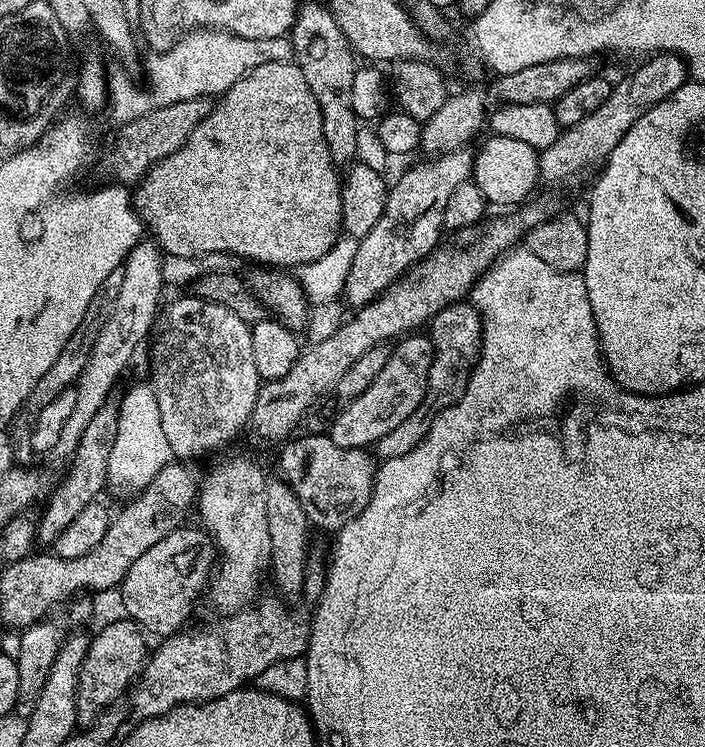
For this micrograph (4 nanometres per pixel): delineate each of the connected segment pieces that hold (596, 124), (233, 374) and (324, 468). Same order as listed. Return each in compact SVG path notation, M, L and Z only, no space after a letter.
M661 52L647 57L629 76L624 76L613 83L610 90L610 98L594 110L587 118L582 118L578 126L563 129L554 146L543 149L540 152L540 184L548 188L560 188L563 184L571 182L575 176L583 174L587 168L603 165L608 156L622 142L626 130L646 114L662 98L670 98L674 90L689 83L688 66L681 56L675 56L673 52Z
M195 294L184 296L166 308L157 315L154 335L150 340L150 383L158 398L162 431L166 434L166 442L170 442L173 457L192 462L195 456L204 456L207 452L216 452L226 447L243 428L245 431L249 427L262 381L254 366L254 354L250 347L251 327L242 322L238 314L226 310L226 306L218 306L218 302L204 300Z
M326 434L299 436L281 447L285 448L280 452L279 475L284 483L292 487L298 502L302 502L309 525L316 527L317 524L329 534L335 533L362 514L362 510L366 510L374 490L377 461L371 451L343 448Z

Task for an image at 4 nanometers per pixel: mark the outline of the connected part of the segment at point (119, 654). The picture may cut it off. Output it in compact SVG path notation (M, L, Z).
M119 618L108 624L88 641L88 653L78 674L78 698L76 699L76 722L81 729L91 726L102 712L108 711L139 680L148 663L150 647L139 624L127 618Z

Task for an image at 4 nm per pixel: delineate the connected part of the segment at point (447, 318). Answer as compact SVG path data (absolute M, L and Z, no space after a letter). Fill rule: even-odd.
M461 302L446 306L430 321L430 339L432 341L432 365L428 375L428 389L414 414L406 418L395 430L390 430L386 438L374 445L374 452L381 461L390 458L402 458L402 454L410 454L432 425L432 419L452 404L457 404L468 385L472 367L480 358L480 342L484 338L484 325L480 322L480 313L471 303Z

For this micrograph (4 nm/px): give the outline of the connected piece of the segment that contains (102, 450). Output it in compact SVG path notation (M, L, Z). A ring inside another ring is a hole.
M109 402L102 406L102 410L98 410L98 414L94 414L94 418L90 418L90 426L86 426L86 430L82 433L82 442L78 442L76 453L72 455L67 465L69 468L64 476L64 484L57 483L43 505L44 517L39 517L36 525L36 539L41 545L43 543L48 546L55 545L58 534L62 534L62 530L66 530L66 526L70 526L70 522L74 522L78 514L86 510L86 506L101 499L100 491L105 491L108 483L110 450L114 450L114 437L118 435L119 413L119 407Z

